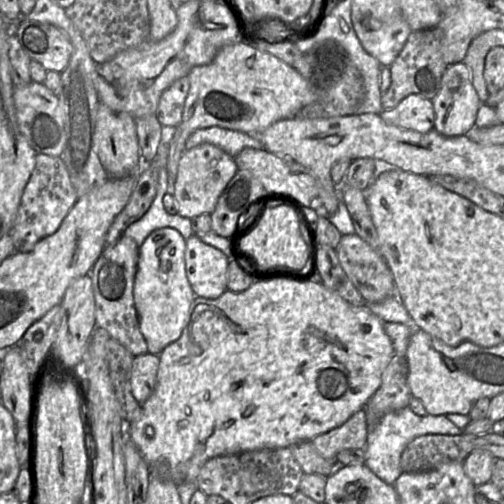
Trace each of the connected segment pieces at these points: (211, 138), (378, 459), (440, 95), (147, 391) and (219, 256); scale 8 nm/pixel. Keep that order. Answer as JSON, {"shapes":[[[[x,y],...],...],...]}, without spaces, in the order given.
{"shapes":[[[[217,126],[196,130],[186,141],[185,148],[191,149],[203,143],[213,144],[234,158],[246,147],[264,149],[259,137],[254,134]]],[[[408,406],[385,414],[367,435],[364,464],[380,479],[394,485],[401,475],[400,457],[404,448],[416,437],[426,434],[461,435],[463,429],[457,427],[446,415],[419,416]]],[[[464,62],[449,65],[441,80],[434,106],[434,128],[444,136],[466,135],[475,125],[481,101]]],[[[149,352],[134,357],[131,368],[131,392],[143,404],[154,391],[159,368],[159,355]]],[[[196,234],[186,240],[185,270],[196,296],[216,299],[227,290],[230,258],[221,250],[204,243]]]]}

